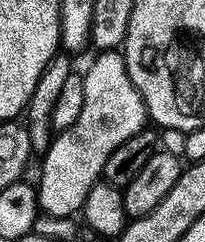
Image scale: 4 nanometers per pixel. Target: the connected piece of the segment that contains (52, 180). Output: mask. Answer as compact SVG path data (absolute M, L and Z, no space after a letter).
M105 51L95 56L92 68L83 72L86 101L82 114L70 129L59 132L47 155L43 156L44 168L38 182L38 207L45 216L54 219L72 219L83 212L86 197L101 182L106 161L126 141L138 137L149 126L148 110L130 81L128 63L120 51Z

